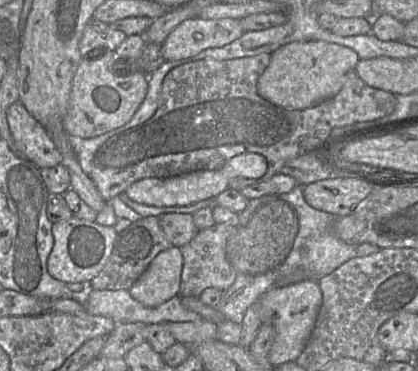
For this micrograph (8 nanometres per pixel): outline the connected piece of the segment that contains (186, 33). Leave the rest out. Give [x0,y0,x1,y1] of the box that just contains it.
[161,18,244,61]

